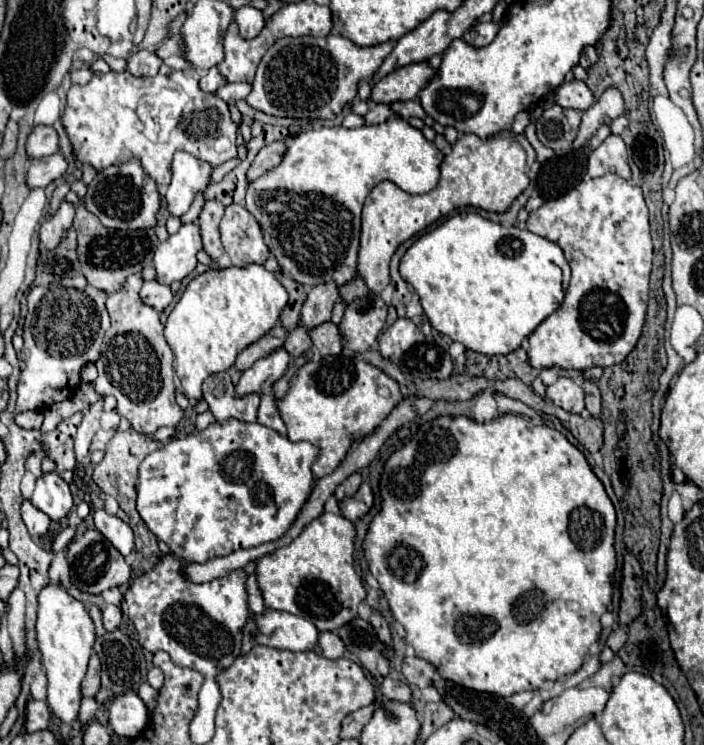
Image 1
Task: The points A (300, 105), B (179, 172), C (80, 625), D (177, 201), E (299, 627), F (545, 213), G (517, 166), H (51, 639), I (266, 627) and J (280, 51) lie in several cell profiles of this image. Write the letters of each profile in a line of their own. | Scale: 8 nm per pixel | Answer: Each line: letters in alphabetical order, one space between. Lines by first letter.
A J
B D
C H
E I
F
G

